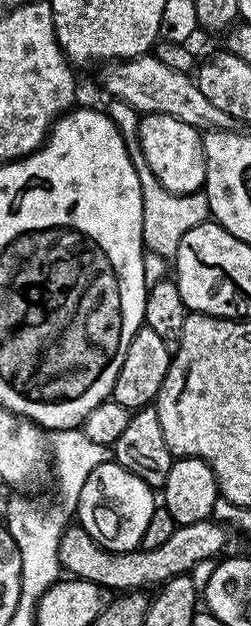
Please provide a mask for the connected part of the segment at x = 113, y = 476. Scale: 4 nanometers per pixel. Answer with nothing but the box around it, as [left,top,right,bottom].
[77,462,157,552]

